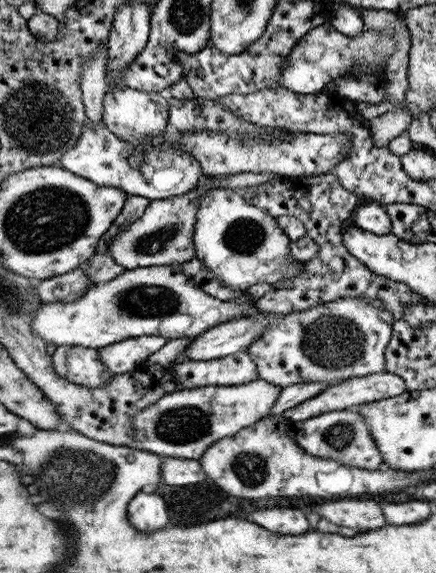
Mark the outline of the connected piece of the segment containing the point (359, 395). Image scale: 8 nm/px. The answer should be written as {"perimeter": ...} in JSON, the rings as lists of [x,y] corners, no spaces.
{"perimeter":[[[383,370],[379,373],[369,374],[364,377],[353,377],[332,384],[329,388],[325,388],[323,392],[319,392],[317,396],[313,396],[313,398],[309,398],[309,400],[305,400],[305,402],[301,402],[301,404],[285,410],[281,415],[291,422],[304,421],[306,418],[311,418],[318,414],[358,407],[365,403],[380,401],[384,398],[391,398],[403,394],[405,391],[407,391],[405,379],[397,374]]]}

